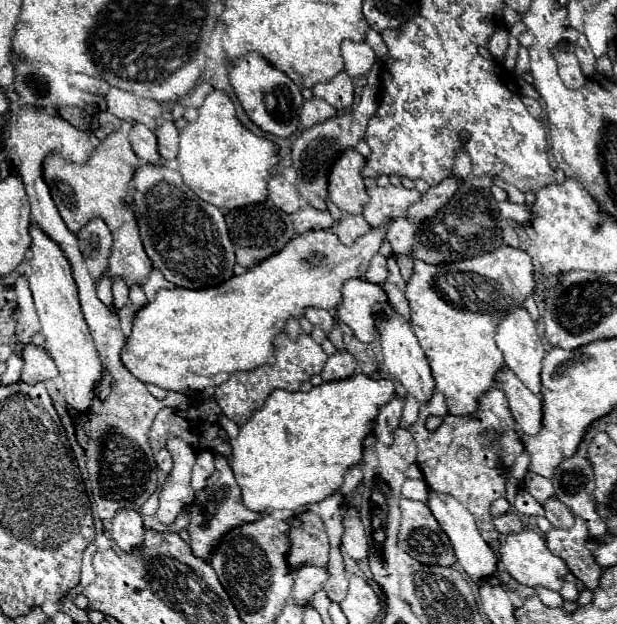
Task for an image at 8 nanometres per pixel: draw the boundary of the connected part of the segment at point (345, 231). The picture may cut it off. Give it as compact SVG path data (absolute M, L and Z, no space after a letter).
M344 215L342 219L336 221L334 231L338 235L338 239L344 245L352 245L360 235L368 233L372 227L362 219L362 215Z

